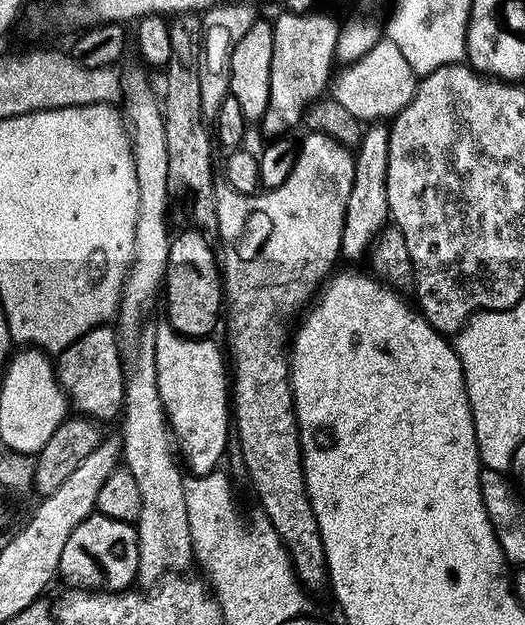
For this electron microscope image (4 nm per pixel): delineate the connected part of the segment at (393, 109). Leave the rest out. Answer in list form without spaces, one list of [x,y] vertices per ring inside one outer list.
[[[389,38],[379,39],[362,58],[341,70],[331,81],[331,97],[363,122],[393,118],[413,100],[417,90],[417,74],[400,52],[400,48]]]

